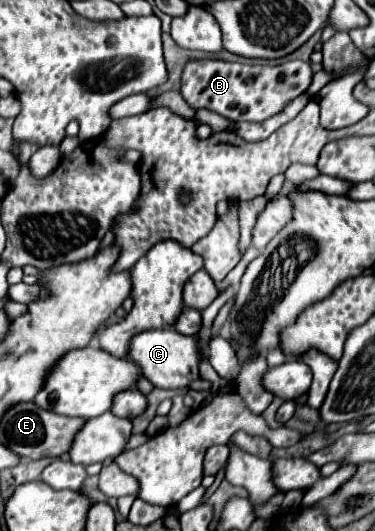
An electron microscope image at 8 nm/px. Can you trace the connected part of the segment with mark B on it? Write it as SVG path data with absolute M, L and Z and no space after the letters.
M322 29L295 52L275 60L248 59L235 54L225 56L224 60L189 60L181 74L179 92L193 110L207 108L233 122L263 122L283 112L283 108L291 100L295 100L309 88L313 80L310 55L321 34Z

